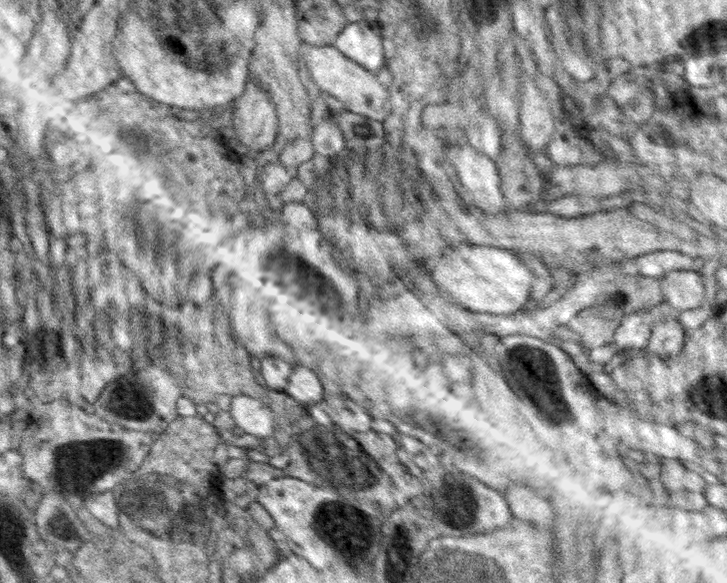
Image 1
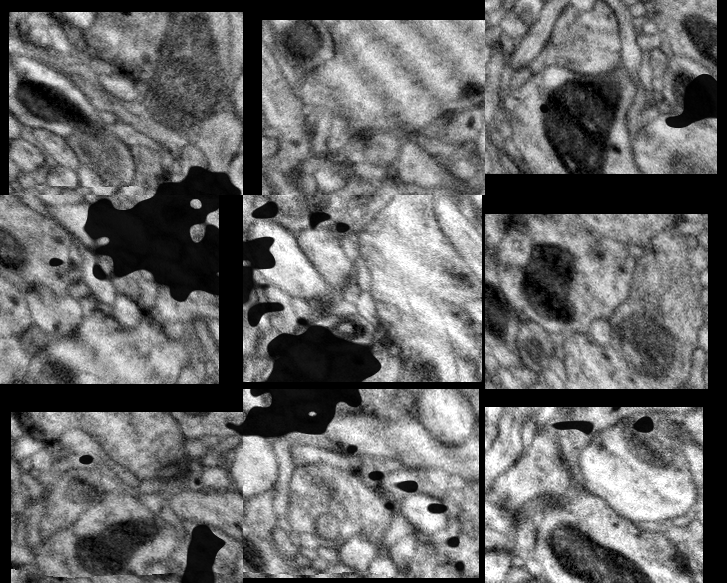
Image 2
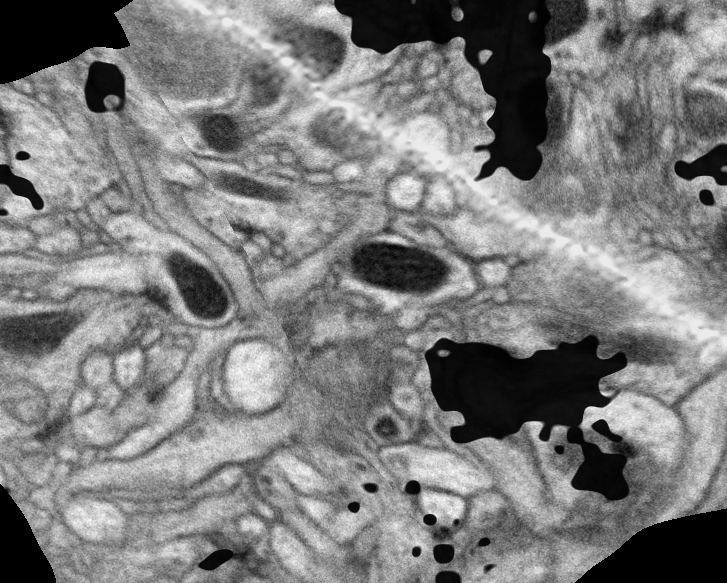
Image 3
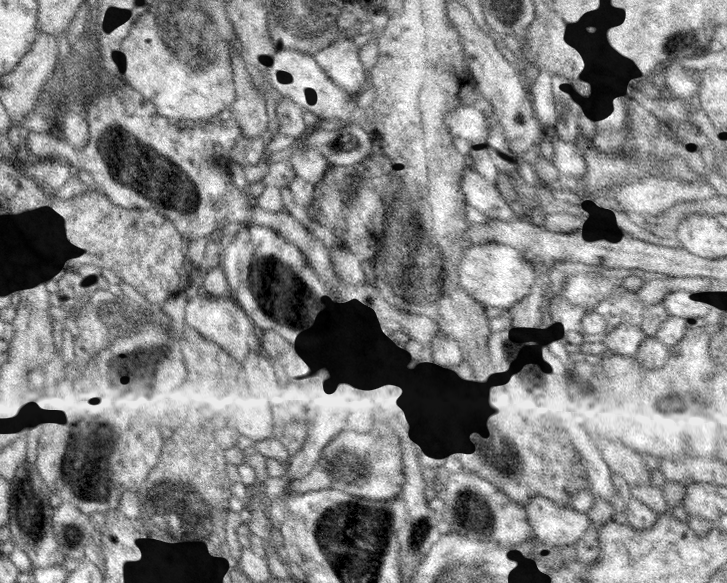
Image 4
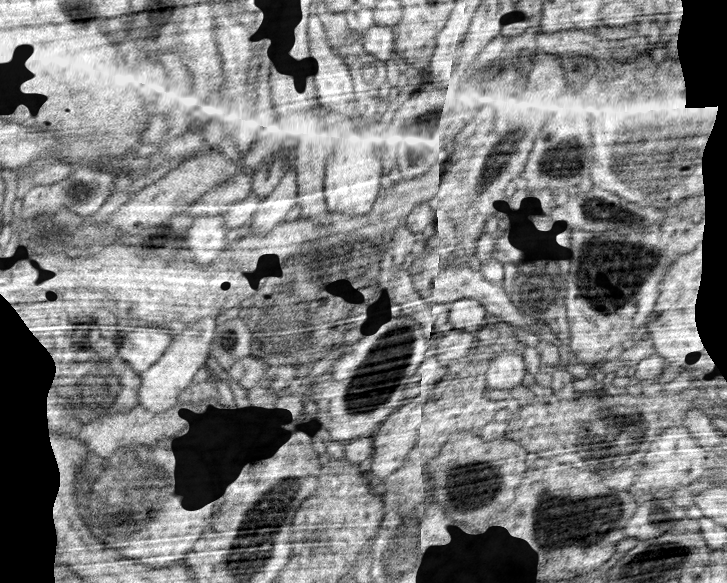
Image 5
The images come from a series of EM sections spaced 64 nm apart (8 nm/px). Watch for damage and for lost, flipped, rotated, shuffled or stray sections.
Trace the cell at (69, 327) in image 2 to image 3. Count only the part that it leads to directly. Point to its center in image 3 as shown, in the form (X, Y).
(181, 171)

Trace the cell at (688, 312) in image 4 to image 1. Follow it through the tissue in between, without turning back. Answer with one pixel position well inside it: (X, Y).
(684, 292)

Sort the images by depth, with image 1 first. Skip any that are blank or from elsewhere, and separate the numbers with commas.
1, 3, 5, 4, 2

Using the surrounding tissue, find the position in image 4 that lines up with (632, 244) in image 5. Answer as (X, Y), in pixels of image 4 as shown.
(377, 564)

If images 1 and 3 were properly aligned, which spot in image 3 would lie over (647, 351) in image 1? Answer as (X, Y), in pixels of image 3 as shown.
(112, 353)

